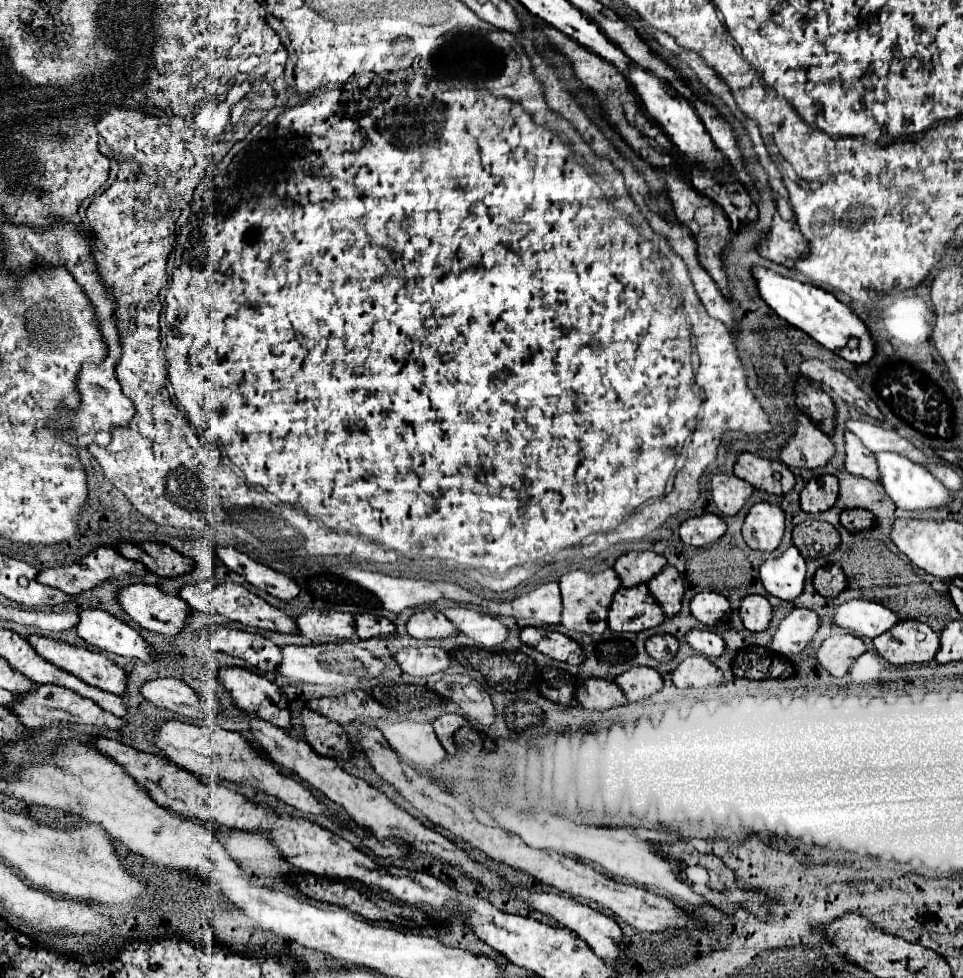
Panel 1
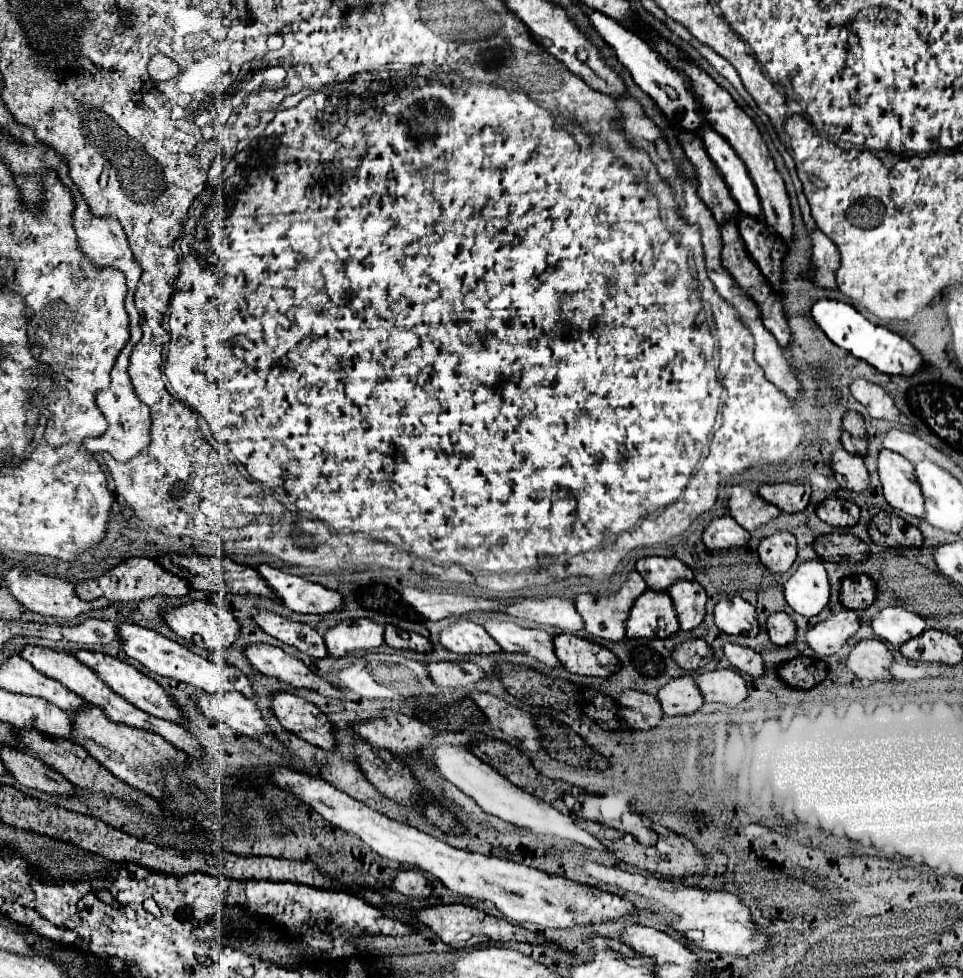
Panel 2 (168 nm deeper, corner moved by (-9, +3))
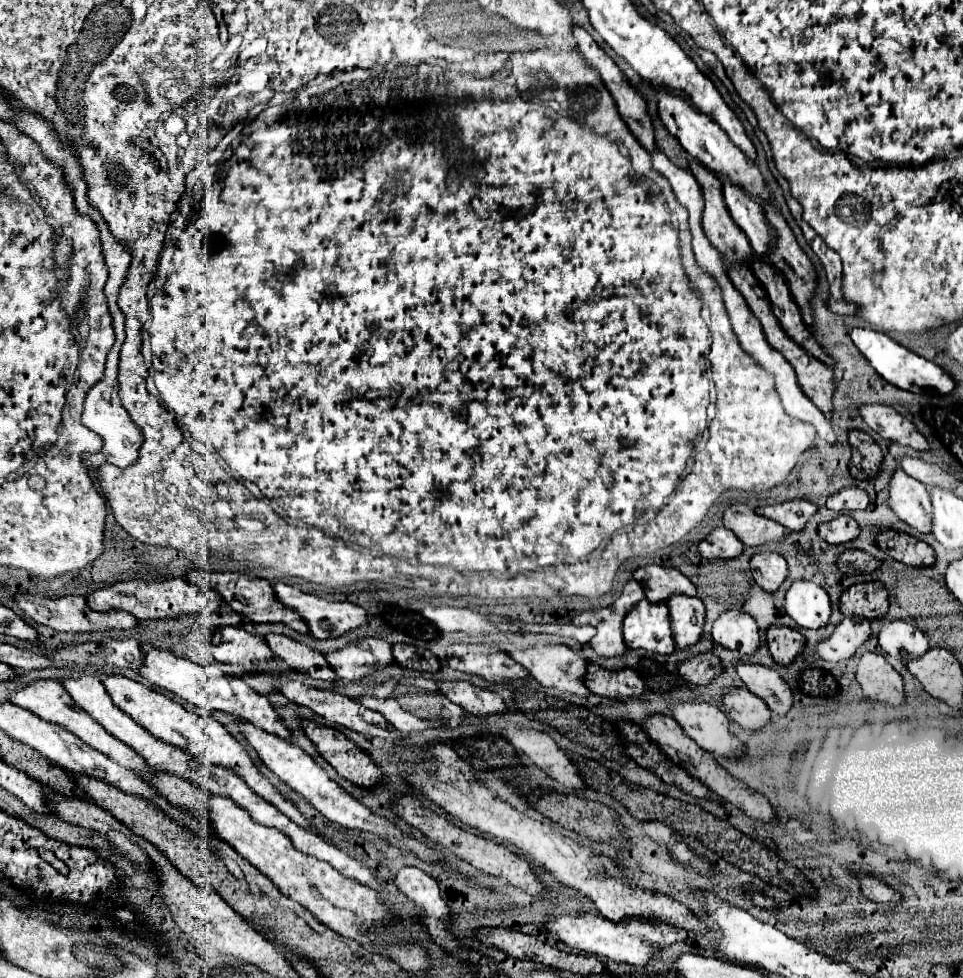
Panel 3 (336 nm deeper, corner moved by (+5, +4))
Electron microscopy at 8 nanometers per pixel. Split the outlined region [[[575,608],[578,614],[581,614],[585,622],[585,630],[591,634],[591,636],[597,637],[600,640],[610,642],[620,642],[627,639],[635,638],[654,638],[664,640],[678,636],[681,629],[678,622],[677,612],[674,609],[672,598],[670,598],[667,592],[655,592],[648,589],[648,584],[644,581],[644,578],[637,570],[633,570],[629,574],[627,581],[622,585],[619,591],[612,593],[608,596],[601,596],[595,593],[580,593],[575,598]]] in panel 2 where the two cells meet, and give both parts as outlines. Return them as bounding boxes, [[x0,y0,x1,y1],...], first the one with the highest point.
[[575,570,648,643],[627,589,681,640]]

